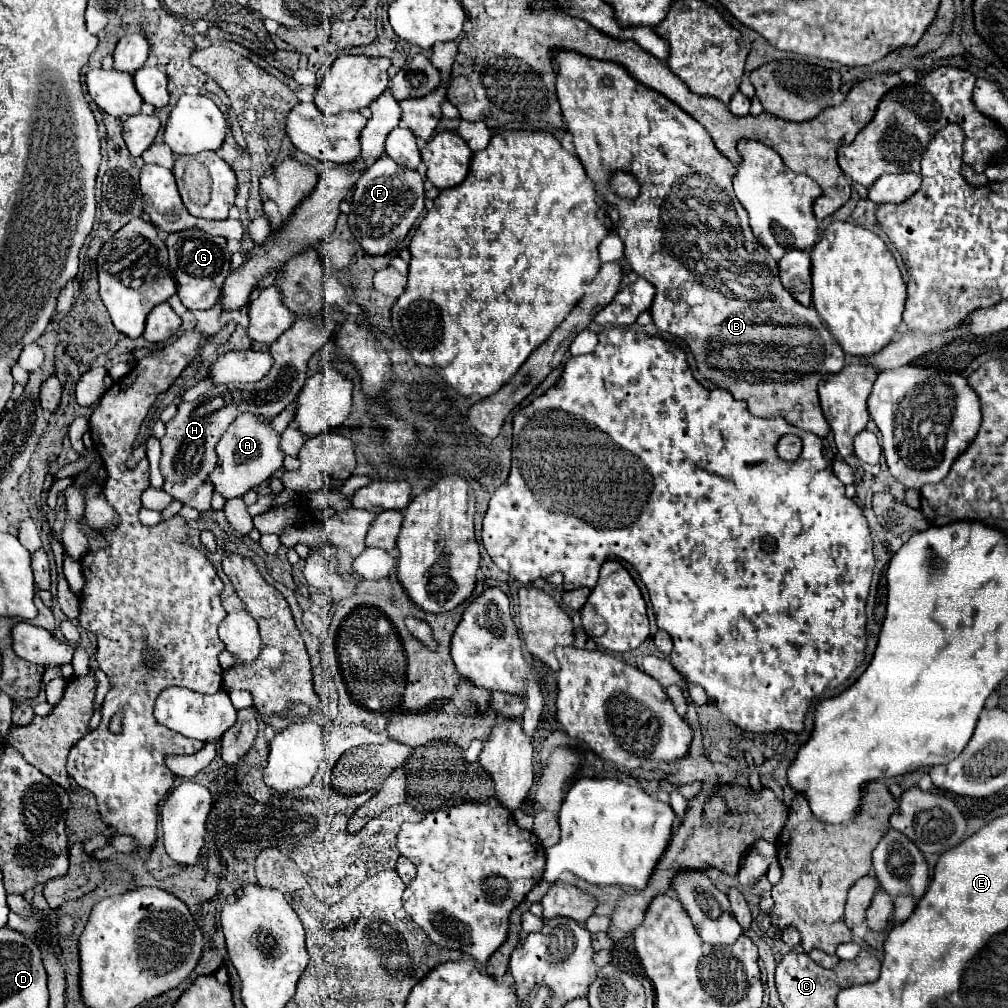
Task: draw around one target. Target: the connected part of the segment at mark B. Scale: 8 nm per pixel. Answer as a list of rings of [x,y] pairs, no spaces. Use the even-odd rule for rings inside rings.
[[[555,52],[555,62],[557,62],[557,96],[561,102],[561,110],[563,110],[563,118],[565,124],[569,128],[569,132],[573,134],[573,144],[577,148],[577,156],[581,160],[581,164],[585,166],[587,176],[595,182],[595,188],[599,190],[599,194],[605,198],[605,202],[609,204],[609,208],[619,212],[619,220],[613,224],[613,230],[619,234],[619,238],[623,240],[625,246],[625,258],[631,266],[633,272],[637,272],[641,278],[649,280],[655,286],[655,298],[653,304],[649,308],[651,318],[655,322],[655,326],[661,332],[669,332],[673,336],[679,336],[689,350],[693,352],[695,360],[697,360],[697,368],[699,372],[711,380],[713,384],[717,384],[719,388],[725,388],[727,392],[733,394],[735,400],[745,400],[747,402],[747,410],[755,416],[761,418],[775,418],[781,416],[785,418],[789,424],[795,424],[801,430],[813,432],[819,438],[825,438],[829,434],[829,424],[821,412],[819,406],[819,396],[817,396],[817,386],[819,380],[827,374],[835,374],[843,368],[843,360],[845,354],[841,350],[841,346],[835,342],[835,338],[831,336],[827,324],[821,320],[821,316],[815,312],[815,308],[805,308],[801,306],[781,284],[779,280],[779,270],[777,270],[777,262],[773,260],[773,256],[767,252],[767,248],[763,248],[763,244],[759,244],[759,240],[753,236],[751,228],[749,228],[749,218],[745,208],[741,206],[741,202],[737,200],[735,192],[733,192],[733,176],[737,174],[737,168],[733,166],[733,162],[729,158],[725,158],[713,144],[709,132],[691,116],[687,116],[687,112],[683,112],[679,106],[671,104],[671,100],[667,100],[663,94],[645,88],[643,84],[635,82],[635,78],[631,78],[627,74],[627,70],[615,62],[603,62],[603,60],[595,60],[595,58],[585,58],[577,52]],[[615,172],[627,172],[633,174],[639,182],[639,196],[629,200],[629,198],[621,198],[617,196],[611,186],[609,180]],[[761,376],[765,376],[767,380],[761,382]]]

